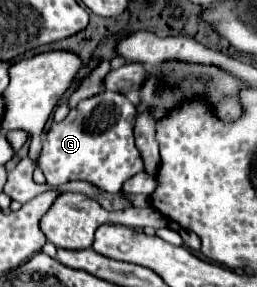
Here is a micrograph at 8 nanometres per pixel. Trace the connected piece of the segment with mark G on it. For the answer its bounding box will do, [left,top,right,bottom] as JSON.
[39,91,143,211]

